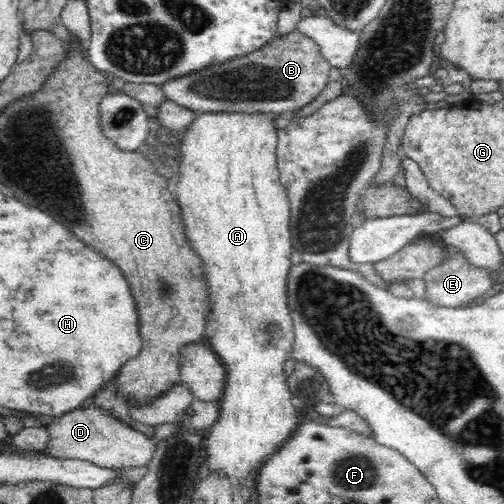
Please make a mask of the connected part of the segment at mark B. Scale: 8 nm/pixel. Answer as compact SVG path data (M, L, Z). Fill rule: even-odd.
M298 30L284 35L276 32L262 49L220 63L162 82L160 88L168 100L198 113L292 113L324 90L332 68L318 45Z

